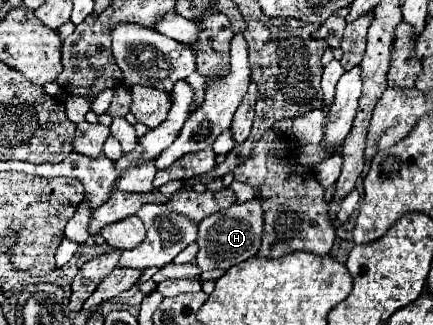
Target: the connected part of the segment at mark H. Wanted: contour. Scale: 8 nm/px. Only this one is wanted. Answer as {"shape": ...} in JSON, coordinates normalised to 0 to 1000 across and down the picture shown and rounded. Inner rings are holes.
{"shape":[[[580,612],[570,625],[543,625],[529,643],[515,643],[506,655],[483,662],[460,686],[460,778],[455,778],[455,815],[464,834],[483,828],[529,828],[547,809],[561,809],[566,797],[594,785],[598,748],[607,723],[607,637],[603,612]]]}

